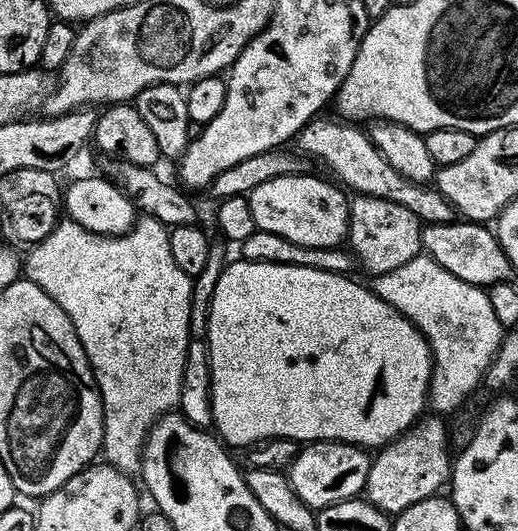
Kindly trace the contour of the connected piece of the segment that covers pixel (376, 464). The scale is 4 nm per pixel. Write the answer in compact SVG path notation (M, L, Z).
M438 414L423 415L408 431L377 449L370 462L364 493L372 506L387 514L397 514L423 498L439 495L447 487L452 471L452 451L442 420L445 419Z

